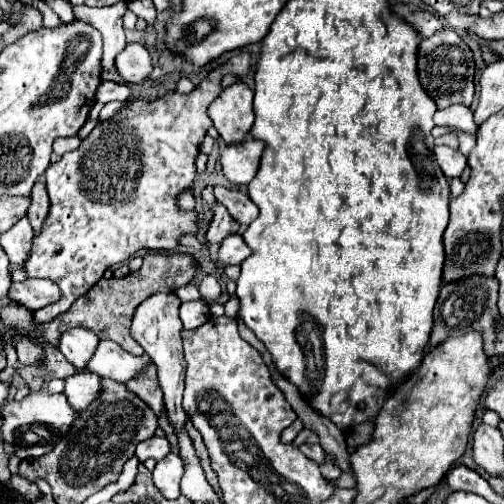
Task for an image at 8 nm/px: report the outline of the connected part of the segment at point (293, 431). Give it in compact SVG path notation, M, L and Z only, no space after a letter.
M295 419L285 431L283 431L283 435L281 435L281 439L285 441L285 443L291 443L295 437L297 437L297 433L303 429L303 421L301 419Z

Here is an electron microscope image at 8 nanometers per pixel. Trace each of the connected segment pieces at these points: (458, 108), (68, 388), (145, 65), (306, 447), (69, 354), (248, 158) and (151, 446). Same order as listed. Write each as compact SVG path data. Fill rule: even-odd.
M449 105L445 109L439 109L435 113L435 125L457 127L471 135L477 133L477 125L473 121L473 111L465 105Z
M75 373L65 379L63 393L75 411L85 409L99 395L101 377L95 373Z
M127 43L127 47L115 57L115 67L127 83L141 83L153 69L149 51L141 43Z
M303 443L299 449L303 451L303 455L307 455L309 459L313 459L315 463L323 463L323 459L325 459L325 451L323 451L323 447L321 447L321 445Z
M71 329L71 331L65 331L61 335L61 341L59 341L59 349L61 353L65 355L65 359L77 367L77 369L83 369L87 365L87 361L93 357L95 349L99 345L99 337L89 331L89 329Z
M249 135L243 139L243 143L227 145L227 149L221 153L223 175L233 185L249 185L259 169L261 153L263 143L257 143L257 139L249 139Z
M151 437L151 439L147 439L147 441L141 441L139 445L137 445L137 459L139 461L145 461L145 459L149 459L149 457L153 457L153 459L163 459L163 457L167 457L171 453L171 445L169 445L169 441L163 437Z

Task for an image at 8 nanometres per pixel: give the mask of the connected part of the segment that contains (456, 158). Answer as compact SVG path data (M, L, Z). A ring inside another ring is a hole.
M447 145L435 147L435 159L447 179L459 177L463 173L463 169L467 167L467 157L459 149L451 149Z

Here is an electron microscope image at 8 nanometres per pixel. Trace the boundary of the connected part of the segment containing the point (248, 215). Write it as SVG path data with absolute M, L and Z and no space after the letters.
M221 185L213 187L213 195L219 203L223 203L227 207L227 211L231 213L231 217L235 221L239 221L241 225L249 225L255 217L257 217L257 207L255 203L249 199L247 193L239 191L239 189L225 189Z

